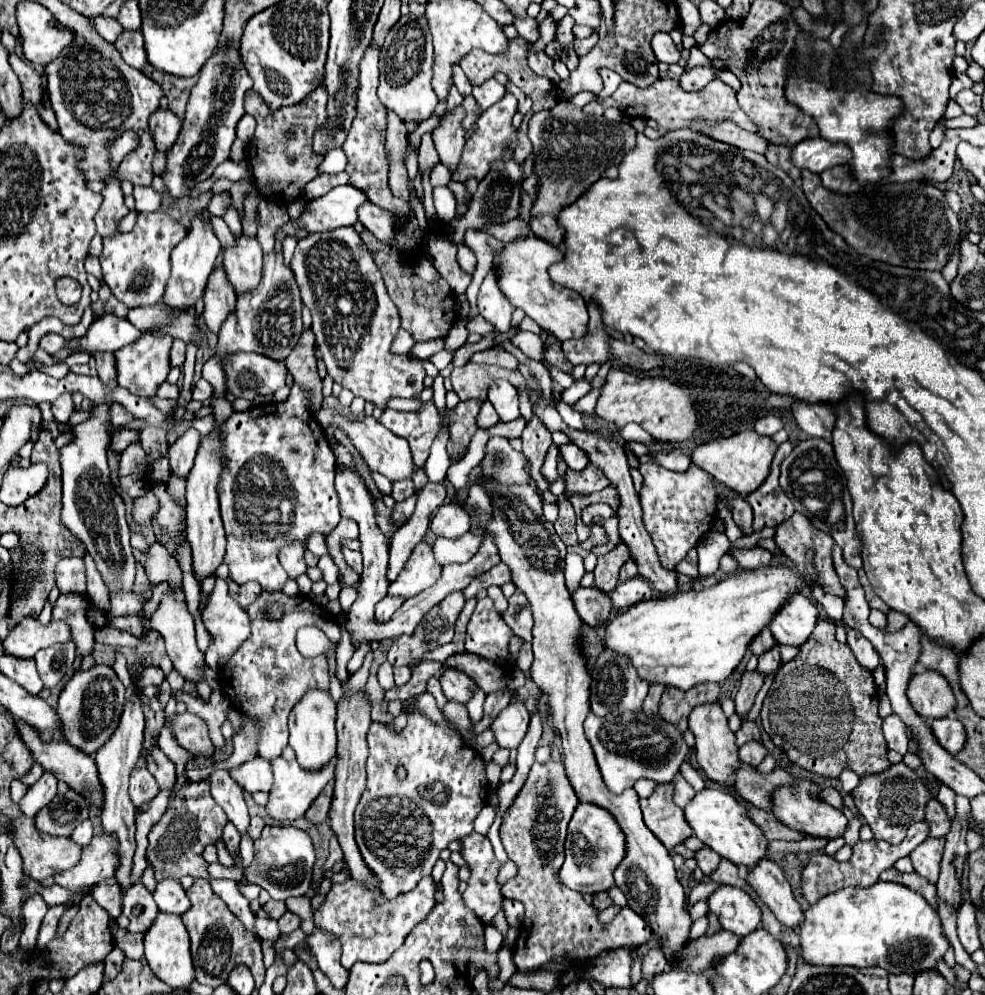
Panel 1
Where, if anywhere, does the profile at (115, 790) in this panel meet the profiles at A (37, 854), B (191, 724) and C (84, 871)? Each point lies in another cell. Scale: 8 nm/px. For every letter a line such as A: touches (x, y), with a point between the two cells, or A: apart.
A: apart
B: apart
C: touches (117, 858)

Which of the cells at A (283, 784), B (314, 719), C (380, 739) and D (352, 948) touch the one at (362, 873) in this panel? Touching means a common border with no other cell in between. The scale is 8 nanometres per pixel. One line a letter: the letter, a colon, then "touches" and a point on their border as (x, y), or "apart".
A: touches (334, 768)
B: touches (335, 731)
C: touches (355, 809)
D: touches (364, 883)

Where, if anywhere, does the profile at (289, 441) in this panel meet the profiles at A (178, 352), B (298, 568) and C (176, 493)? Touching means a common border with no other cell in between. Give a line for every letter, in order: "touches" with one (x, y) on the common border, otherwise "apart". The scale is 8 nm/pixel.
A: apart
B: touches (278, 558)
C: apart

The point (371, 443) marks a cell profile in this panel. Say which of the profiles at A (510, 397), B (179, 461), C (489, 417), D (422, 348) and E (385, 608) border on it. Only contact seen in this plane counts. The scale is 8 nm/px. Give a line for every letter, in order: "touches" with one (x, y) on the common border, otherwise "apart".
A: apart
B: apart
C: apart
D: apart
E: apart

